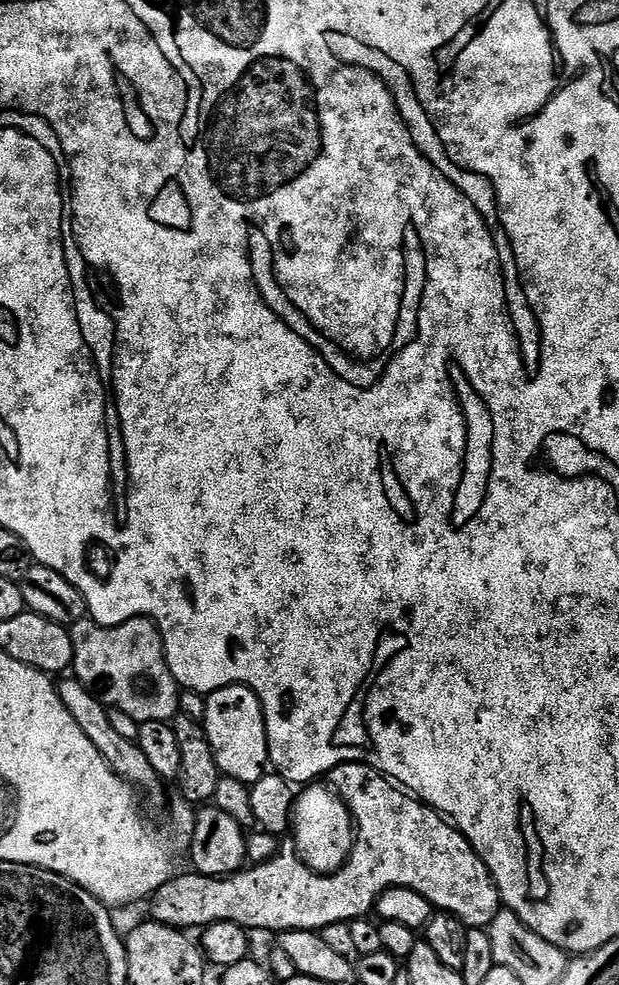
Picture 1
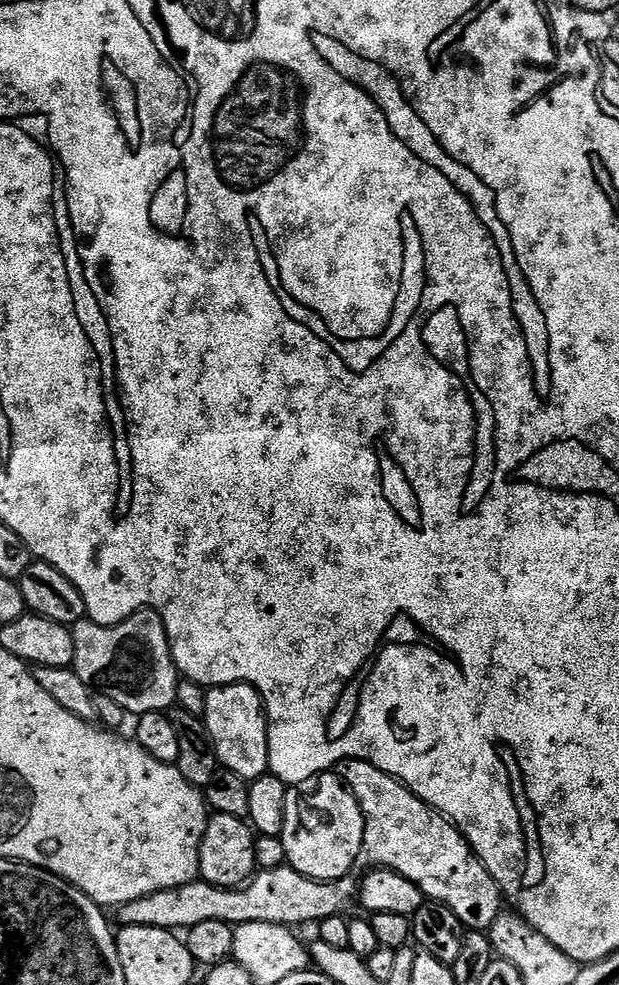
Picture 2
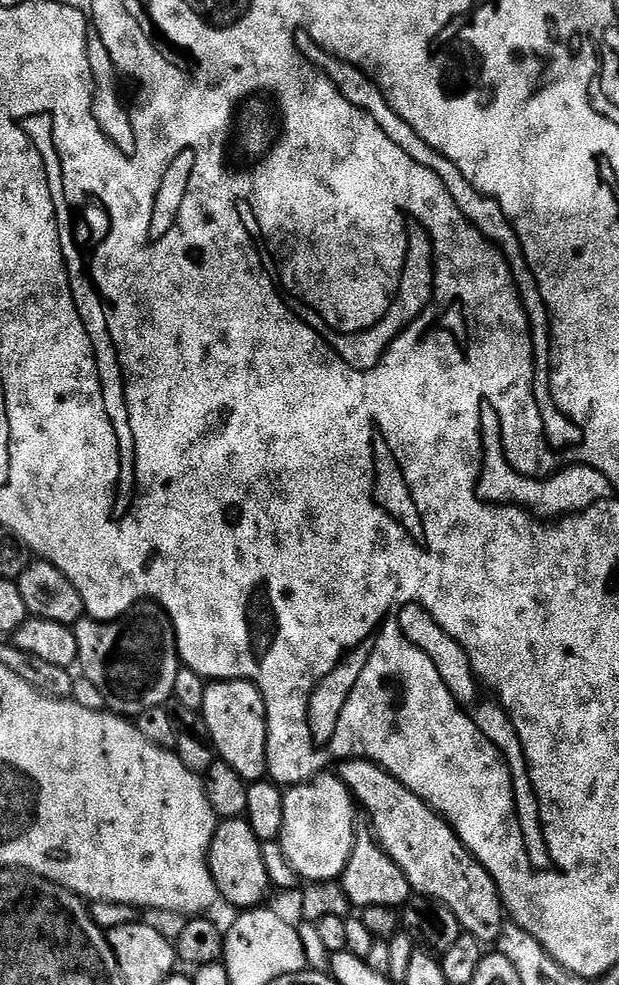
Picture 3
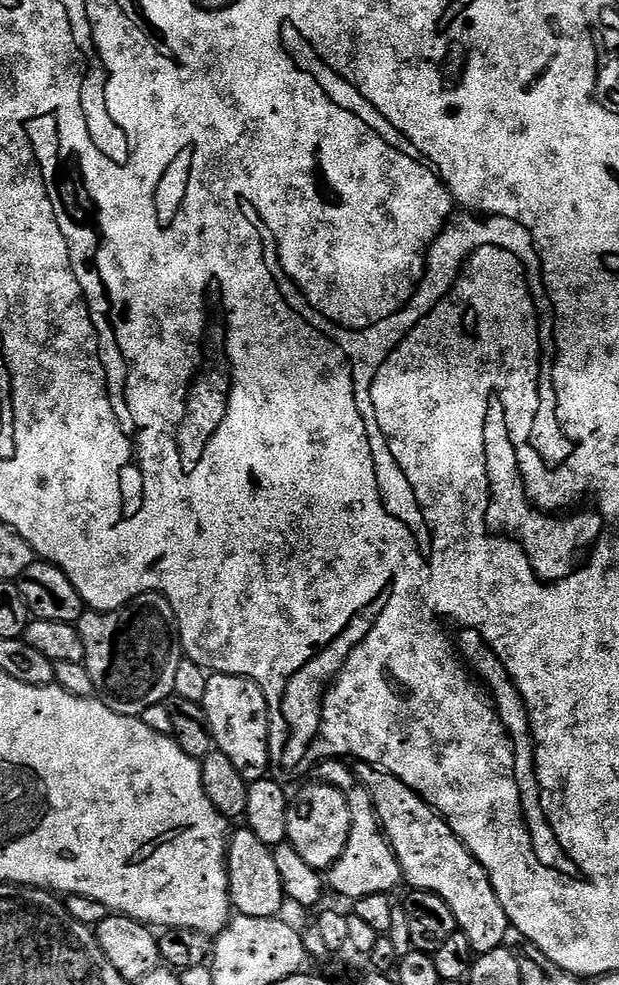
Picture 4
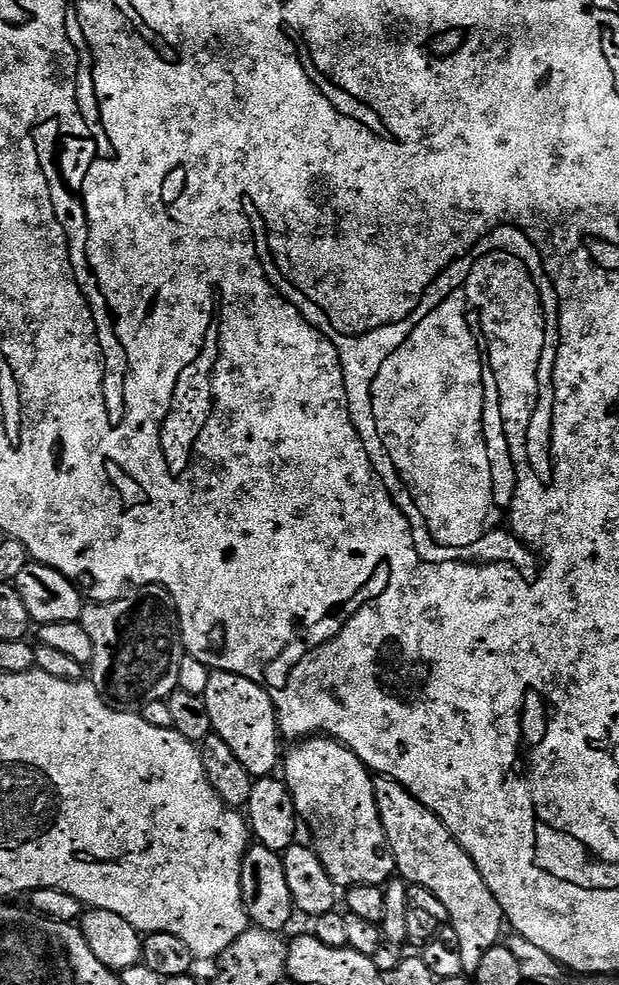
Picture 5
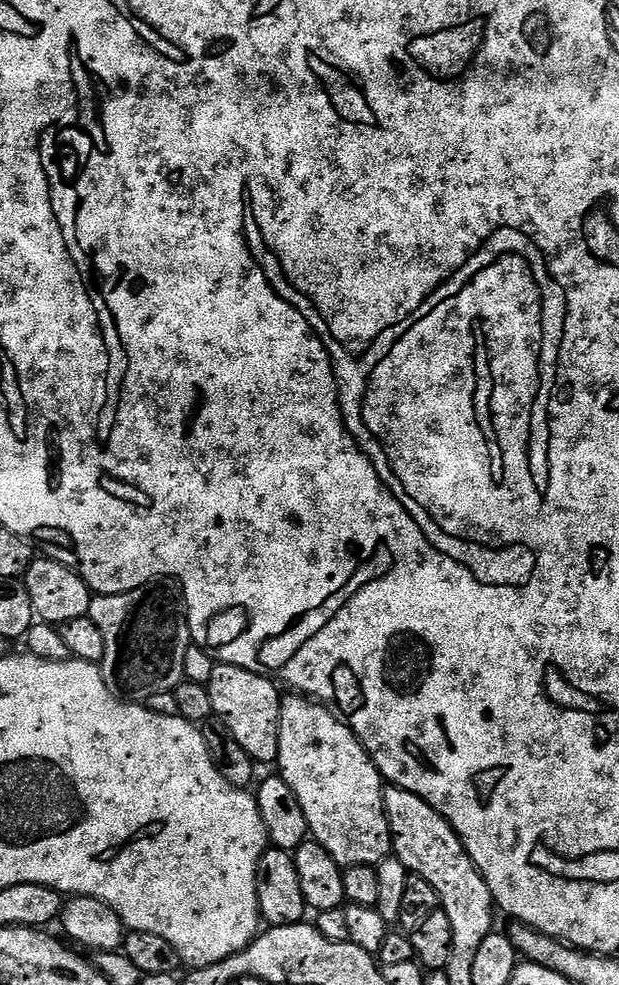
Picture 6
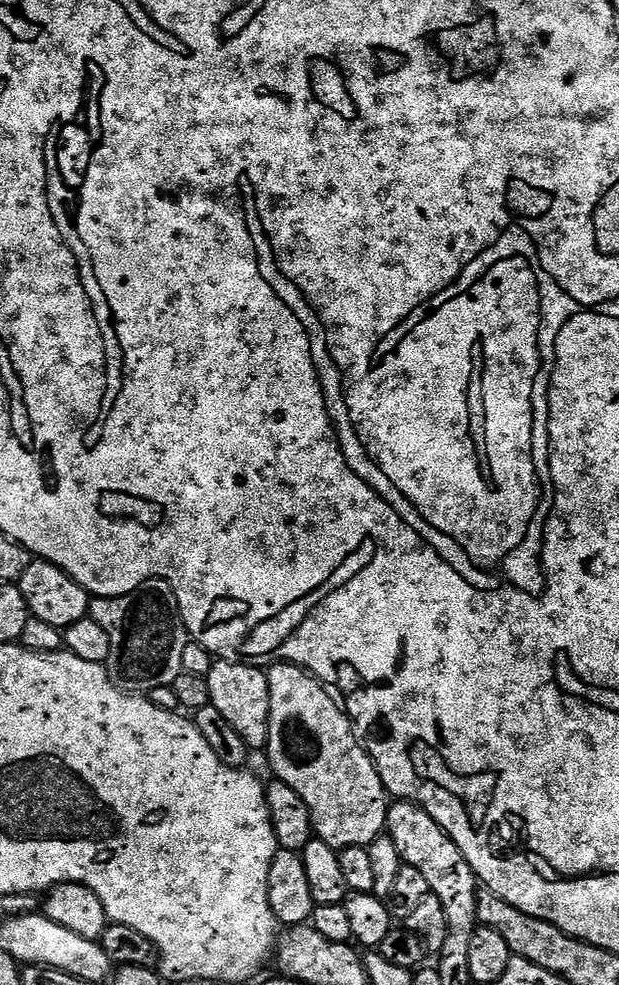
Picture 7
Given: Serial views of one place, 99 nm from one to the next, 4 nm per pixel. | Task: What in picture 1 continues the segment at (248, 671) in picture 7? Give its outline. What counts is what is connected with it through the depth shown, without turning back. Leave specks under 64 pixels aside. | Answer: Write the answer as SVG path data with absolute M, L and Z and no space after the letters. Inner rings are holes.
M228 684L225 688L207 693L203 706L204 733L220 768L220 775L238 778L238 782L249 786L258 783L269 771L270 761L264 707L260 705L256 693L246 684Z

